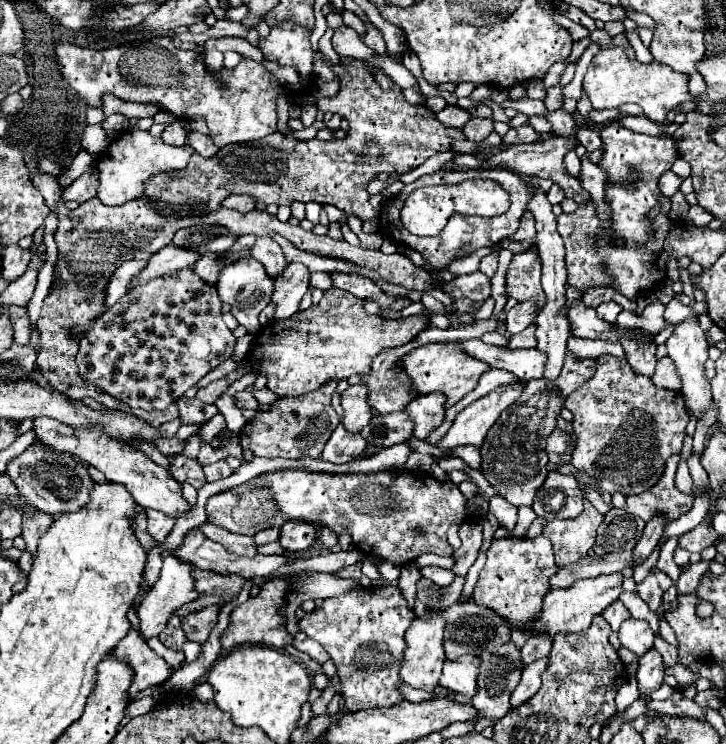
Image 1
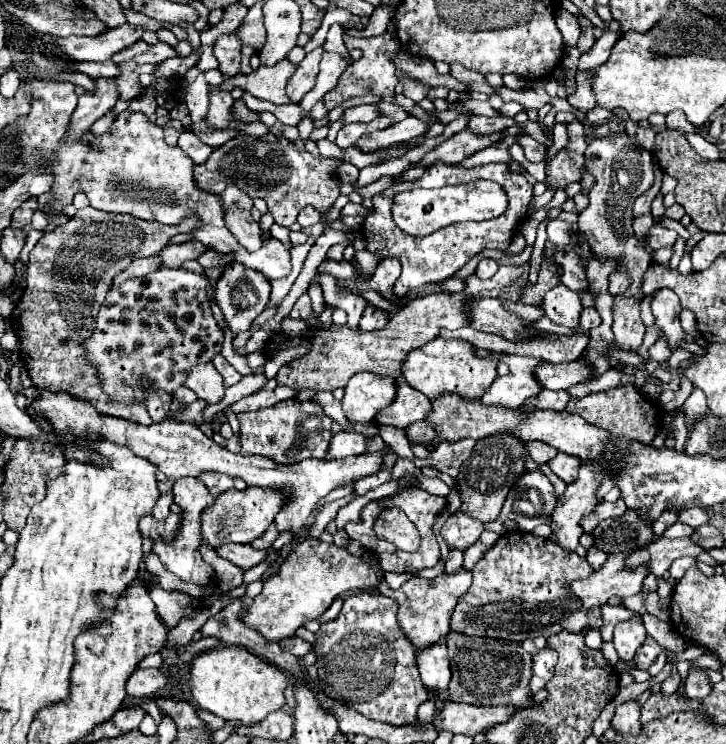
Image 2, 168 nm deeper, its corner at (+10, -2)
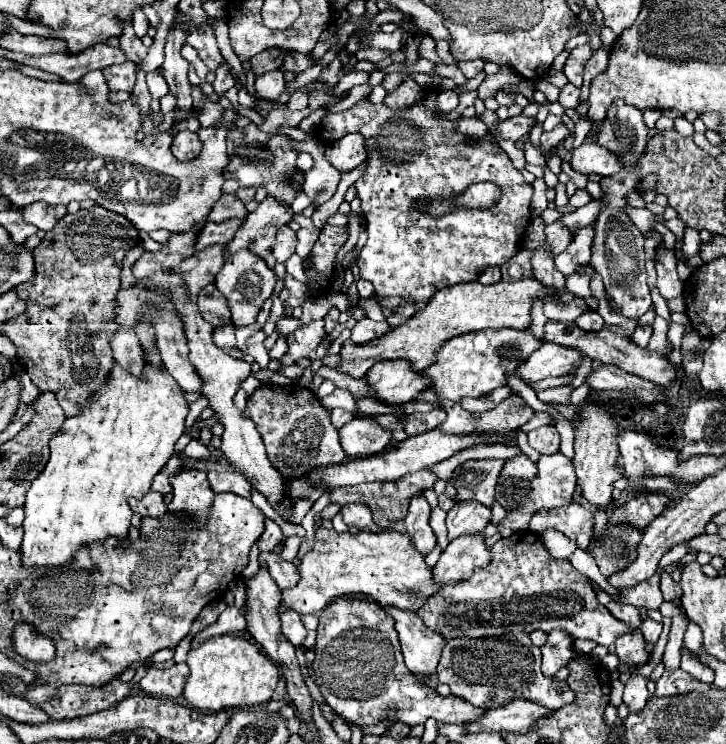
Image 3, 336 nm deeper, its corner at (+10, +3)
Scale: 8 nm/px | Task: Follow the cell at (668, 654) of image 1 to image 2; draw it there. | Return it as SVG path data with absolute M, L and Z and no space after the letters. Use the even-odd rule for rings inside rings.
M674 668L672 674L660 684L660 694L662 694L662 696L670 696L672 692L676 692L676 688L678 688L678 680L680 680L680 674L678 674L678 670Z

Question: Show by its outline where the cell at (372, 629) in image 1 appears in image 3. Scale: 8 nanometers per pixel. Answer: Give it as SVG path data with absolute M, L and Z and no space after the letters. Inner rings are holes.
M336 599L336 603L330 603L320 613L320 625L316 631L318 631L318 639L316 639L316 659L312 661L312 677L322 697L326 699L326 703L346 721L356 723L360 727L376 725L388 715L392 707L396 707L398 721L408 725L426 723L428 717L444 725L446 723L466 725L484 715L480 707L474 707L472 703L452 693L448 697L440 697L434 689L426 687L424 683L418 683L416 675L412 675L404 665L400 641L398 641L396 629L392 627L392 617L388 617L382 607L376 607L376 603L368 603L366 599Z

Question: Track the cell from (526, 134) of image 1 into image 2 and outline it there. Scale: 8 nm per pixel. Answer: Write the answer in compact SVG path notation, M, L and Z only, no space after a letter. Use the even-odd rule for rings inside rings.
M518 134L518 144L524 148L524 154L530 162L542 162L546 156L546 146L536 142L534 138L530 138L528 134Z

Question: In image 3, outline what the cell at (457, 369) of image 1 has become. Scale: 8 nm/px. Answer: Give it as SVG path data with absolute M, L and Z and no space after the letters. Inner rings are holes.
M476 331L472 335L460 335L460 339L450 339L438 355L438 363L422 373L434 381L434 391L444 399L456 403L464 397L478 399L496 387L506 385L508 373L518 375L518 367L540 347L542 341L532 337L528 331Z

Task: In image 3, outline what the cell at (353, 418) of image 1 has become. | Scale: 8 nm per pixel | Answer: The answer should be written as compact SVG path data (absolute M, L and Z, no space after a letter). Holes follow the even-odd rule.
M406 359L380 361L368 371L366 379L378 393L378 399L386 403L410 403L432 387L432 381L420 371L414 371Z

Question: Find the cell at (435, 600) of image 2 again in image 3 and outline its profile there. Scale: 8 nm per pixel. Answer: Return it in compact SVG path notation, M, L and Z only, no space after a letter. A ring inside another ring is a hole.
M466 533L450 541L434 565L434 579L442 587L466 579L478 567L486 567L492 561L490 547L482 533Z

